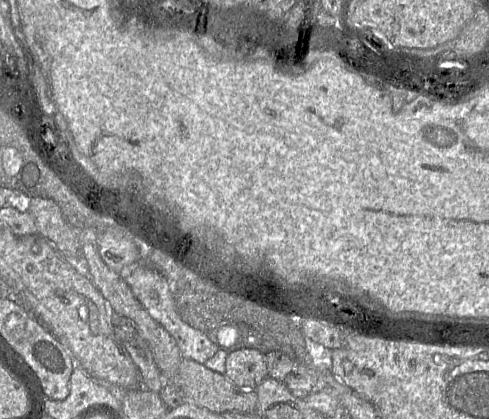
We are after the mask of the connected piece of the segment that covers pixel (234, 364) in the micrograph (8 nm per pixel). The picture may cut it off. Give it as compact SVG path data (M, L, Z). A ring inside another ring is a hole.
M250 348L226 351L225 376L238 387L255 390L268 377L264 353Z

